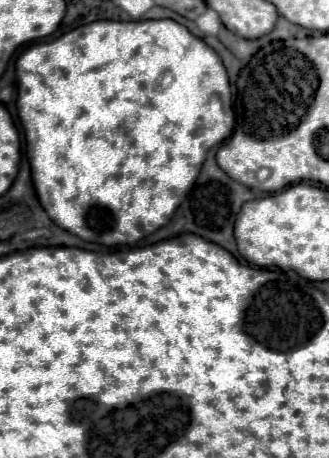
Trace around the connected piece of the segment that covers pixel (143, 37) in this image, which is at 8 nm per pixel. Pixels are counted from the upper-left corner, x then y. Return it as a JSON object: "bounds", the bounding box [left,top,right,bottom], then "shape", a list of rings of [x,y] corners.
{"bounds":[16,19,234,245],"shape":[[[172,19],[158,21],[94,21],[82,27],[76,27],[62,37],[36,43],[28,47],[16,61],[18,75],[18,115],[26,135],[26,153],[32,165],[32,181],[38,193],[38,199],[50,219],[64,227],[66,231],[78,235],[84,241],[102,243],[102,245],[134,245],[160,227],[168,223],[172,213],[184,201],[196,185],[196,177],[202,169],[206,153],[210,147],[226,141],[234,129],[234,111],[230,99],[228,73],[222,65],[222,59],[212,47],[202,39],[194,37],[184,25]]]}

